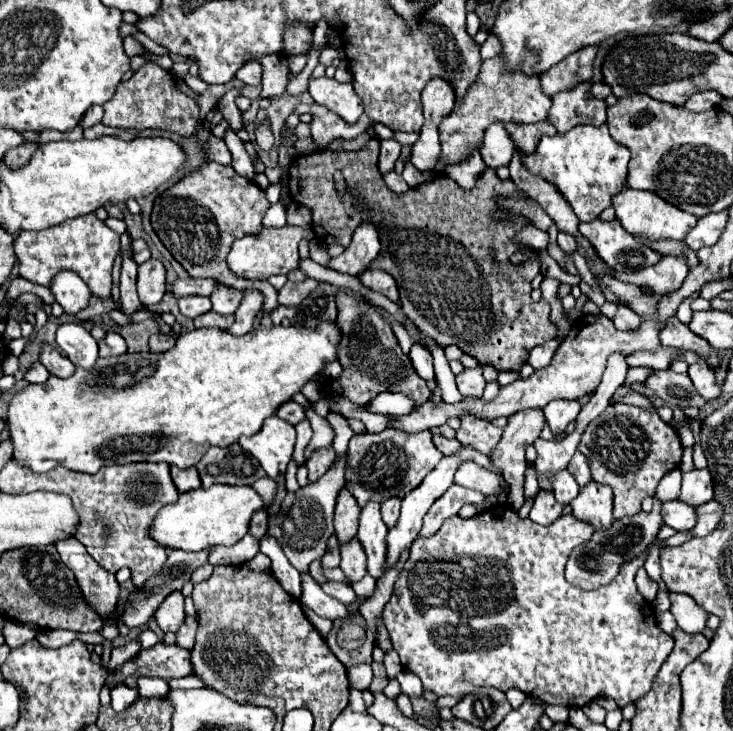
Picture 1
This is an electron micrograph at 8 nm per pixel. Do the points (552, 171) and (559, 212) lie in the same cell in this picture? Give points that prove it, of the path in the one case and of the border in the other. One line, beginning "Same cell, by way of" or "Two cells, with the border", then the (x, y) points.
Two cells, with the border (533, 173), (534, 176), (547, 180), (558, 189), (564, 200), (572, 207), (578, 220)

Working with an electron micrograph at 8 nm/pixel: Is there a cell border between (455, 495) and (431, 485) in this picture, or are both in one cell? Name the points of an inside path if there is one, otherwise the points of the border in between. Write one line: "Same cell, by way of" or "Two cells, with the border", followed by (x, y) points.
Two cells, with the border (418, 537), (423, 526), (424, 516), (432, 507), (432, 504), (440, 496), (443, 496), (444, 492), (455, 483)

